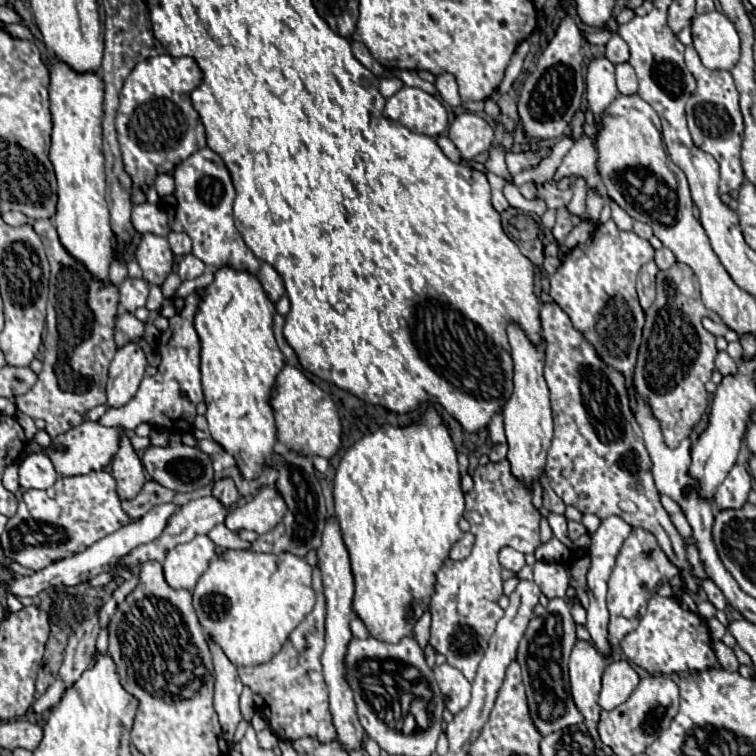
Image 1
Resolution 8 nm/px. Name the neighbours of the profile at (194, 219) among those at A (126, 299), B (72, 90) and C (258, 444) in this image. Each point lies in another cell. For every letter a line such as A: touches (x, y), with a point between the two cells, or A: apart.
A: apart
B: apart
C: touches (236, 268)

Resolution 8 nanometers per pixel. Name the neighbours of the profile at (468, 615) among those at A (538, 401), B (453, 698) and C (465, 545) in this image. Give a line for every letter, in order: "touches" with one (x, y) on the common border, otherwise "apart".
A: touches (514, 475)
B: touches (459, 671)
C: touches (470, 549)

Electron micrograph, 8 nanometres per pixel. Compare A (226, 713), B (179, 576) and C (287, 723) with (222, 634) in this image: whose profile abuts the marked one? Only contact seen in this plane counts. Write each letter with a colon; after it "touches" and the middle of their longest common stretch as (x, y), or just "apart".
A: touches (222, 651)
B: touches (204, 571)
C: touches (294, 629)

